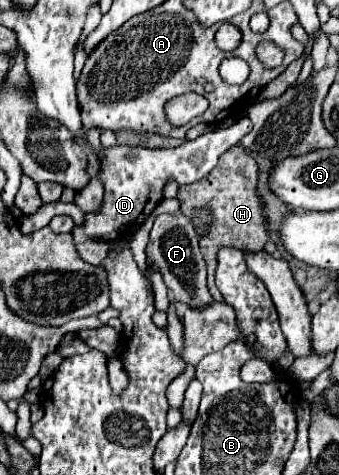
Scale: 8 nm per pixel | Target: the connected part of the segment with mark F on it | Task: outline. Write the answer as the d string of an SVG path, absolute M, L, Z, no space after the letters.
M158 215L154 221L154 227L150 231L150 243L146 245L146 255L154 261L154 265L160 269L166 287L170 295L186 305L208 305L212 301L208 289L206 289L206 263L202 259L198 237L194 233L192 223L182 215Z

